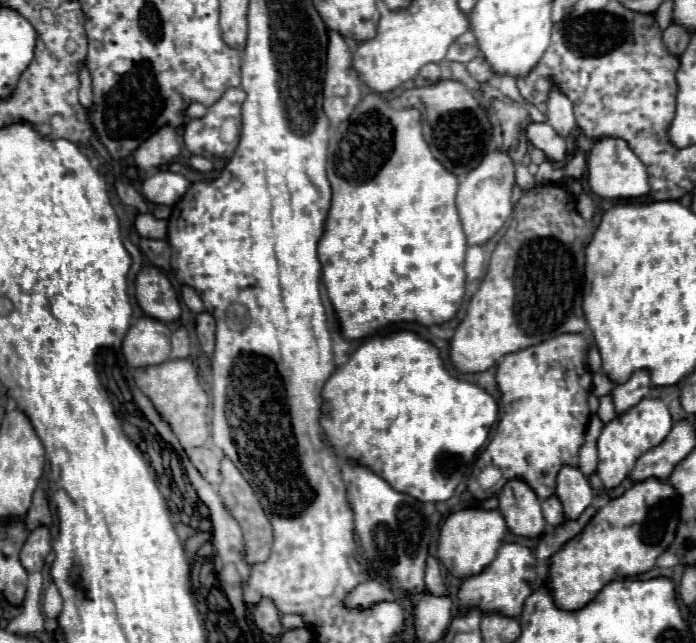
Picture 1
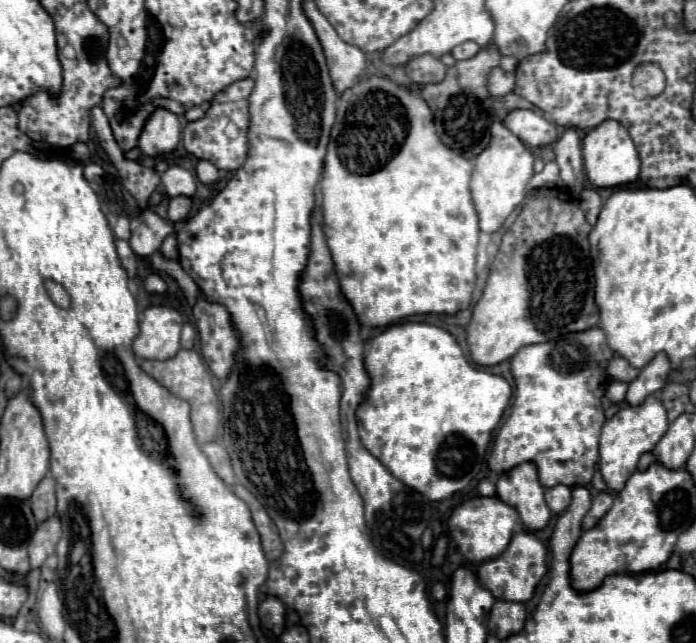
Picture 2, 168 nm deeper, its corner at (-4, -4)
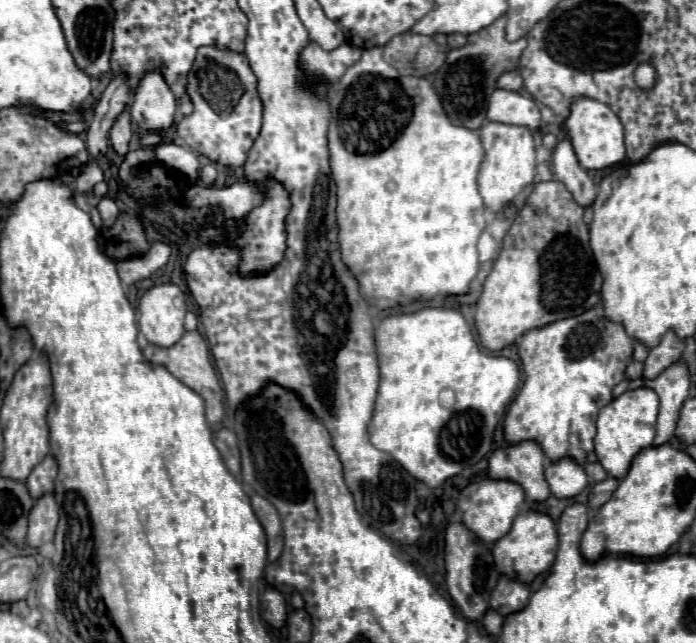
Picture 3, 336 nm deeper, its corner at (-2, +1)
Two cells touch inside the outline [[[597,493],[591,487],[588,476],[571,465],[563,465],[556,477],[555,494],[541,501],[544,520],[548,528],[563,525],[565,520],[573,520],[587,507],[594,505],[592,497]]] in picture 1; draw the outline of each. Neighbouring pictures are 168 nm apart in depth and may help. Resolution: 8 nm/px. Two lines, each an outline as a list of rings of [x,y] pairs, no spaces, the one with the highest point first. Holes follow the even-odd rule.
[[[563,465],[556,477],[556,498],[563,508],[565,520],[573,520],[587,507],[594,505],[592,497],[597,493],[591,487],[588,476],[571,465]]]
[[[552,494],[552,497],[547,500],[541,501],[541,509],[548,528],[553,529],[565,522],[562,505],[555,494]]]

